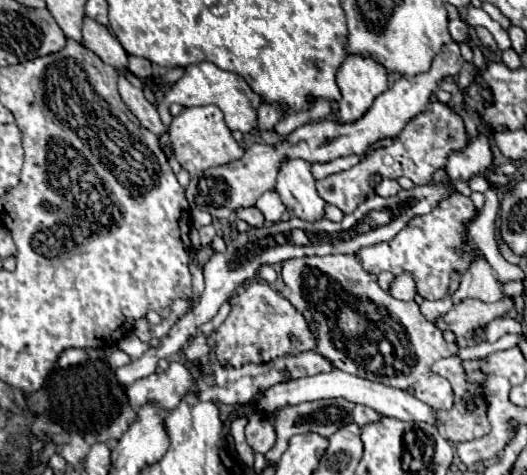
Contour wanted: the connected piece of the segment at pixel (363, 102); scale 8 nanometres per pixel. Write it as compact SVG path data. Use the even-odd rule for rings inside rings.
M349 55L337 71L337 85L343 99L333 105L335 119L347 123L359 119L371 107L373 99L389 89L389 73L371 57Z

